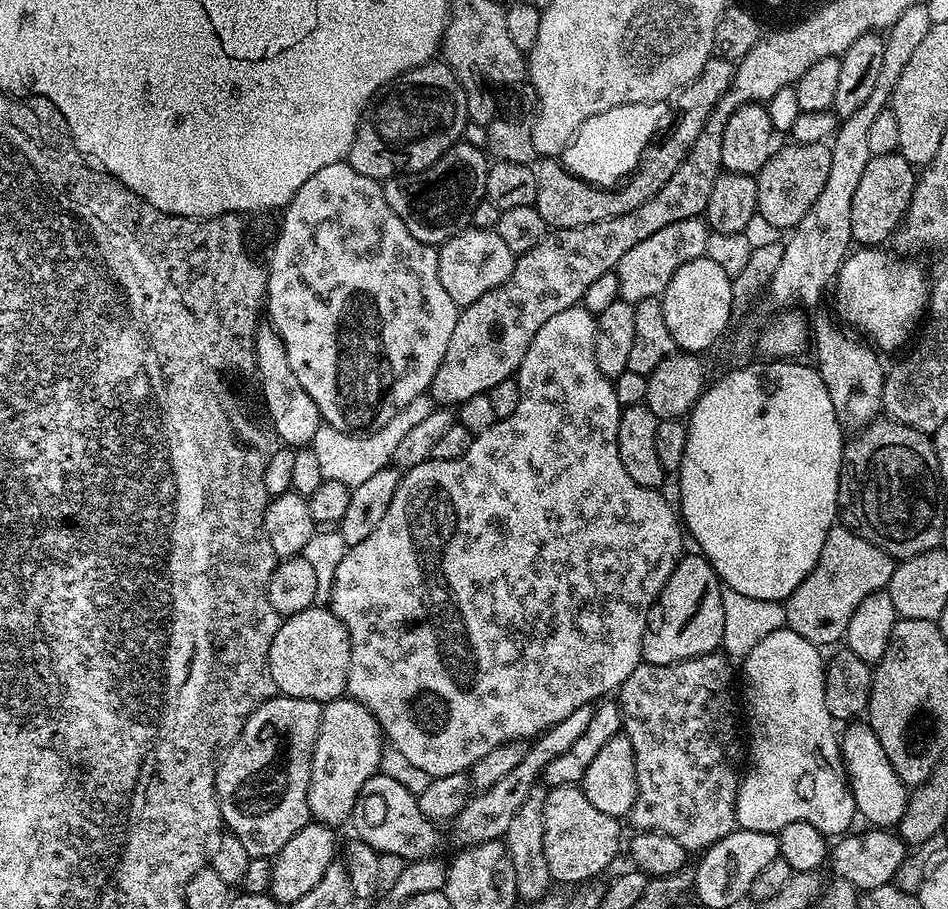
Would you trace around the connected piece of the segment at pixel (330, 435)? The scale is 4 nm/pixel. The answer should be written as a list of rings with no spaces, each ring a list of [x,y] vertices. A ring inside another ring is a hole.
[[[425,394],[414,398],[414,402],[410,402],[410,406],[402,406],[402,410],[398,410],[398,414],[394,414],[394,418],[390,418],[390,422],[386,422],[386,426],[367,434],[343,432],[334,426],[321,423],[320,429],[314,434],[310,447],[315,457],[318,458],[324,479],[342,482],[350,489],[362,486],[362,482],[366,482],[366,478],[378,474],[378,470],[389,467],[398,442],[402,442],[402,438],[406,438],[406,434],[414,426],[426,422],[426,418],[430,418],[432,411],[434,411],[434,401],[431,395]]]

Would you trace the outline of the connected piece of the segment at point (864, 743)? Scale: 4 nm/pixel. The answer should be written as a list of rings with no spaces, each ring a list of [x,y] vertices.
[[[852,722],[845,728],[848,729],[841,731],[838,736],[840,757],[844,759],[844,770],[852,787],[859,819],[869,820],[869,825],[885,830],[899,825],[902,814],[906,814],[909,785],[904,784],[898,774],[894,774],[894,766],[890,766],[890,758],[886,758],[886,750],[882,750],[878,734],[874,734],[868,723]]]

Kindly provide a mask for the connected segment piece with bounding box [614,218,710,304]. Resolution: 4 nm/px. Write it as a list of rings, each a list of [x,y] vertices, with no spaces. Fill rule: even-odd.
[[[703,219],[683,220],[674,222],[674,226],[665,226],[663,230],[658,230],[658,234],[650,234],[650,238],[646,238],[646,242],[638,242],[634,250],[626,250],[614,269],[620,299],[636,304],[642,298],[660,296],[680,266],[705,255],[709,233],[710,229]]]

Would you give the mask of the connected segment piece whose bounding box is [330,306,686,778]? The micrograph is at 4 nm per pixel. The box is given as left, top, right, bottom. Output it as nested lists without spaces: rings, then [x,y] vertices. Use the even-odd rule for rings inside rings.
[[[582,306],[567,308],[562,310],[562,314],[554,314],[554,318],[549,318],[543,324],[542,330],[538,330],[538,334],[534,334],[534,342],[530,342],[530,350],[526,350],[526,354],[522,358],[522,366],[518,373],[520,397],[514,414],[510,414],[510,418],[497,420],[486,430],[475,433],[470,442],[470,450],[466,450],[466,454],[462,454],[462,458],[431,459],[407,469],[401,475],[398,490],[394,490],[394,500],[390,502],[390,510],[386,510],[382,522],[378,522],[376,529],[363,542],[358,542],[358,546],[349,548],[342,558],[342,562],[338,562],[338,570],[334,574],[330,607],[350,634],[350,670],[348,671],[347,695],[351,699],[357,700],[362,706],[366,706],[380,724],[380,731],[386,737],[387,743],[391,747],[397,748],[406,758],[406,762],[410,762],[410,766],[418,766],[418,770],[426,770],[426,774],[430,778],[459,772],[467,773],[474,766],[474,762],[478,762],[478,758],[490,754],[490,750],[494,750],[499,744],[506,744],[510,740],[527,741],[529,738],[539,736],[541,732],[547,732],[549,728],[562,722],[562,718],[566,718],[566,714],[574,714],[574,710],[578,710],[578,706],[592,704],[615,693],[626,682],[626,678],[630,678],[630,674],[634,674],[634,670],[642,663],[640,651],[642,650],[642,634],[648,631],[648,611],[652,608],[652,603],[659,598],[677,560],[680,559],[682,555],[680,547],[683,546],[684,540],[686,544],[686,536],[682,531],[682,521],[673,501],[671,504],[663,496],[665,493],[661,489],[638,486],[638,482],[634,482],[634,478],[630,478],[630,474],[626,474],[626,466],[622,466],[622,458],[618,454],[618,422],[622,409],[618,402],[618,394],[614,394],[612,381],[606,374],[602,374],[602,370],[598,370],[598,362],[594,362],[595,333],[596,316],[587,312]]]

